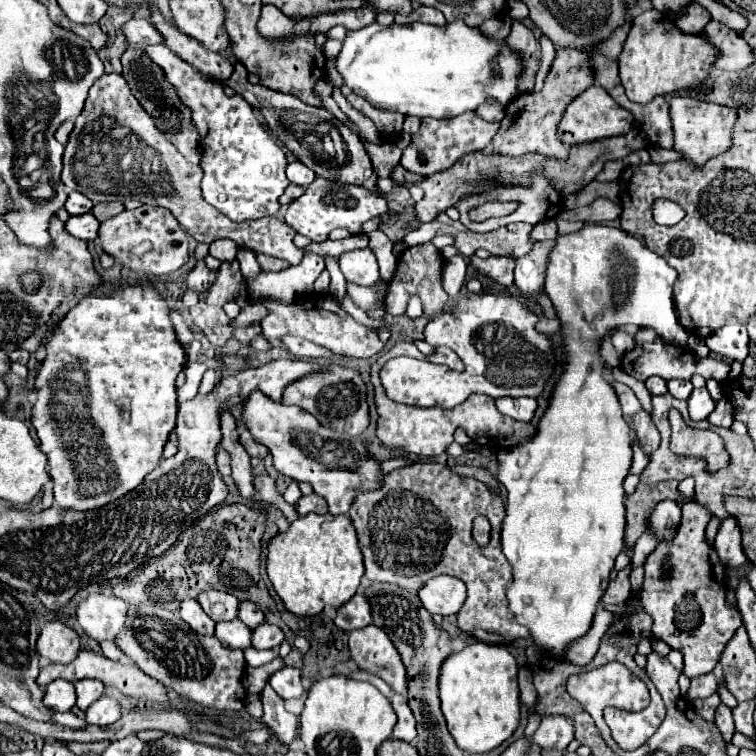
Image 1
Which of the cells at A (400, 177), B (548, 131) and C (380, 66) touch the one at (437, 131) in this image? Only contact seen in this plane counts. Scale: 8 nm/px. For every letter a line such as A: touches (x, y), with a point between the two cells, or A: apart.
A: touches (410, 171)
B: touches (494, 135)
C: touches (447, 117)

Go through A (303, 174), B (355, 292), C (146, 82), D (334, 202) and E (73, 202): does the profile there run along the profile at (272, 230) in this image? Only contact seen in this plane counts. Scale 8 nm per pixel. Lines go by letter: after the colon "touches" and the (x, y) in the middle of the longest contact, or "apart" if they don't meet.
A: apart
B: apart
C: touches (154, 122)
D: touches (290, 226)
E: touches (83, 194)

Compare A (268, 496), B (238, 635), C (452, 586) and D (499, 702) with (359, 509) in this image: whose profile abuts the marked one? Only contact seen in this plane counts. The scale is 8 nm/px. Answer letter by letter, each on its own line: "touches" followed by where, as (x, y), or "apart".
A: apart
B: apart
C: touches (454, 577)
D: touches (491, 643)

